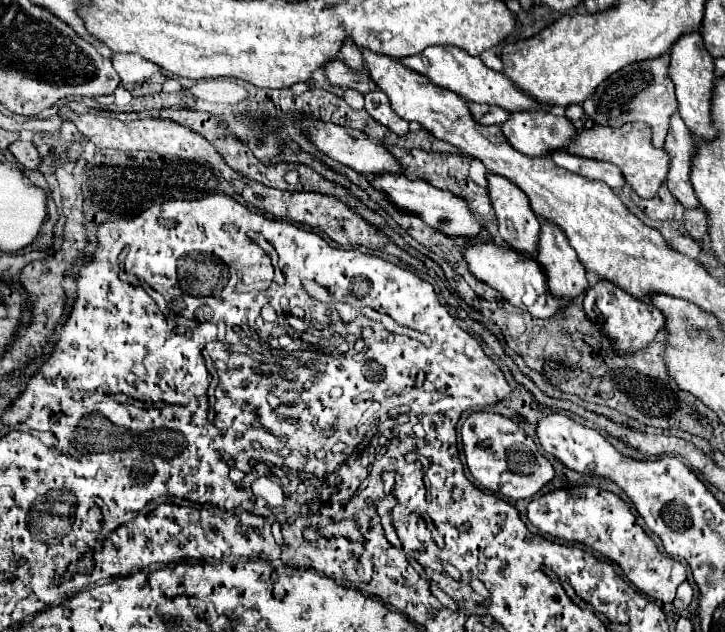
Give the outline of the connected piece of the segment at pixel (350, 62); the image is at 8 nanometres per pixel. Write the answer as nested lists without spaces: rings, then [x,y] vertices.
[[[345,38],[343,46],[341,46],[341,52],[339,52],[339,58],[345,62],[345,66],[349,66],[351,70],[355,72],[361,72],[365,66],[363,66],[363,56],[361,56],[361,50],[357,44],[353,44],[351,38]]]

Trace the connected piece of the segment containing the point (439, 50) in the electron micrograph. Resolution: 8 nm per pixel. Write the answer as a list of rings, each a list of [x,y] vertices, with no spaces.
[[[430,46],[421,54],[415,56],[405,56],[399,60],[403,66],[427,76],[433,84],[447,88],[455,94],[465,96],[467,100],[473,102],[485,102],[485,104],[497,104],[505,110],[537,110],[541,108],[531,96],[523,94],[521,90],[517,90],[501,72],[495,72],[491,68],[487,68],[479,56],[471,56],[469,52],[461,50],[461,48],[453,48],[453,46]]]

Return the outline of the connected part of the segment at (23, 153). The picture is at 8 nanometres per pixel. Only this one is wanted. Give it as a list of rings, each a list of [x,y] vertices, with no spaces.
[[[17,140],[17,142],[13,142],[13,144],[9,146],[9,150],[13,152],[13,156],[15,156],[25,168],[29,168],[29,170],[39,168],[39,164],[41,164],[41,154],[39,154],[39,150],[35,148],[33,142]]]

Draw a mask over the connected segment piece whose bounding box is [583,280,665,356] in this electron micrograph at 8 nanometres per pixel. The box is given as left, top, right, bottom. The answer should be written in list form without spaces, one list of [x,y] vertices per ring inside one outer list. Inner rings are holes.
[[[599,280],[595,286],[587,288],[583,308],[591,320],[603,324],[605,336],[613,342],[613,350],[619,356],[629,356],[631,352],[645,348],[655,338],[655,334],[665,326],[665,316],[653,304],[637,300],[635,296],[627,294],[609,280]]]

